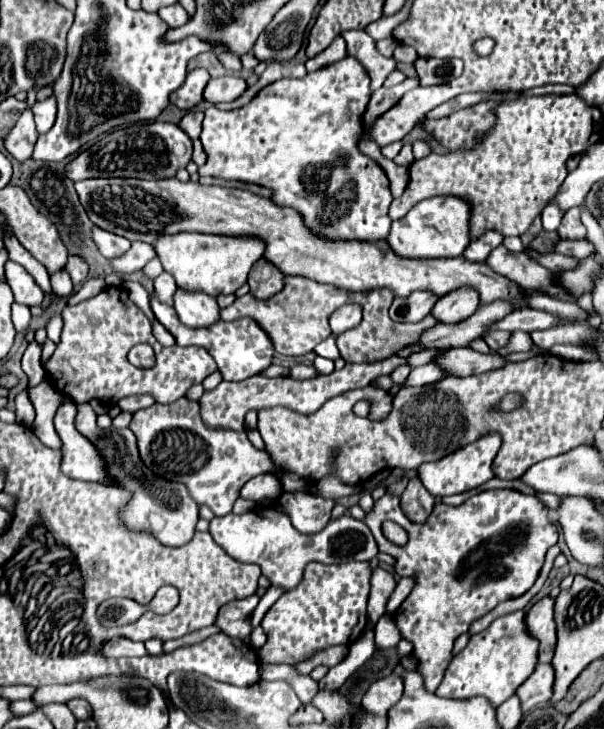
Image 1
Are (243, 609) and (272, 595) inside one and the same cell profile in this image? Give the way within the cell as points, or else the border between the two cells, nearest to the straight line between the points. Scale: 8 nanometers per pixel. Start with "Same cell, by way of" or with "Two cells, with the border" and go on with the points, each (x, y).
Two cells, with the border (254, 628), (252, 626), (252, 616), (255, 612), (255, 609), (257, 608), (257, 605), (259, 604), (260, 598)

